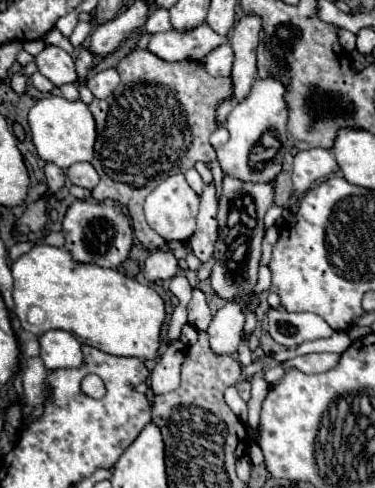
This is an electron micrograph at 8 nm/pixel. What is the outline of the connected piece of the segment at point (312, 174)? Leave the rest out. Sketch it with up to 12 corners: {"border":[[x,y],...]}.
{"border":[[297,152],[291,178],[305,194],[315,180],[337,174],[333,152]]}

